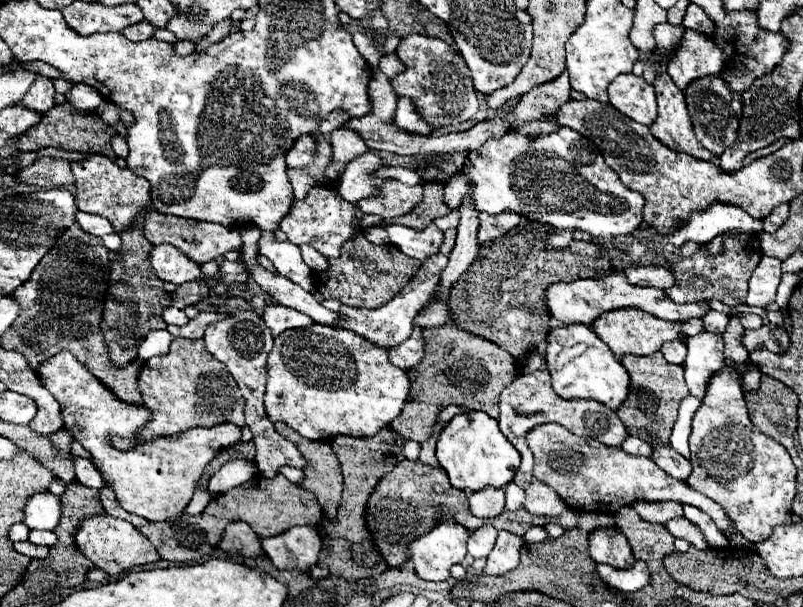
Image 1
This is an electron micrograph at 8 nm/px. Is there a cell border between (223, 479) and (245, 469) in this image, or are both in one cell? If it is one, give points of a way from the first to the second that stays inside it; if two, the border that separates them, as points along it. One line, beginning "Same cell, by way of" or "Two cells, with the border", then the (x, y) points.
Same cell, by way of (234, 474)

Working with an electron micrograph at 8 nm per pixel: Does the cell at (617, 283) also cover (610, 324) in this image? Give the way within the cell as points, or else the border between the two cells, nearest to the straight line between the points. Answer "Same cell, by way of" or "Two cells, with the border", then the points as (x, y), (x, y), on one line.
Two cells, with the border (592, 328), (593, 323), (599, 317), (617, 309), (642, 309), (642, 312), (647, 312), (650, 316), (666, 321)

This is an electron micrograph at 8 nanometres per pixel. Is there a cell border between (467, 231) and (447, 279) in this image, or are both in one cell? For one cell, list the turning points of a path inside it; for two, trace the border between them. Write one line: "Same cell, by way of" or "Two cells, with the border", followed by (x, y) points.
Same cell, by way of (465, 255)

